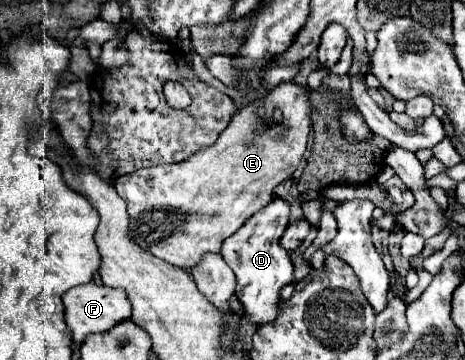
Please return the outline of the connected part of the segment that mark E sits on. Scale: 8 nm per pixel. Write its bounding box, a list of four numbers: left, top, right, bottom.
[115,82,313,270]

